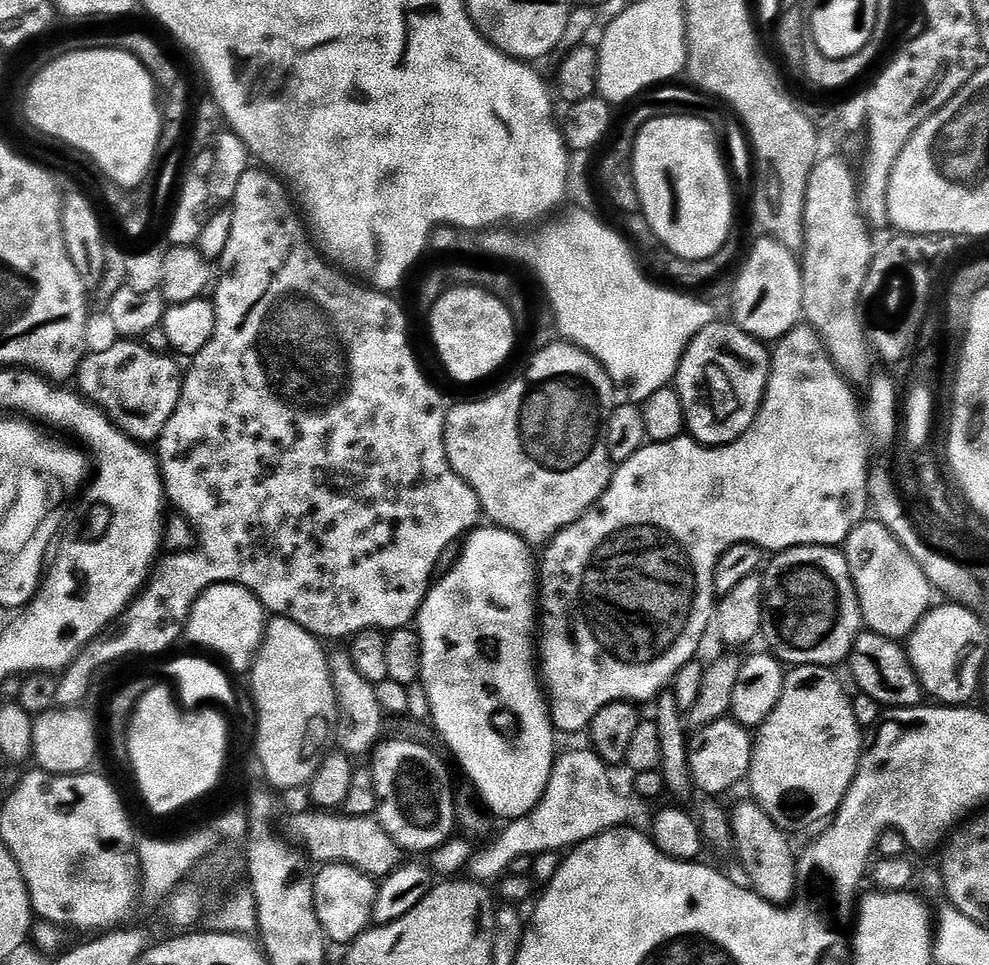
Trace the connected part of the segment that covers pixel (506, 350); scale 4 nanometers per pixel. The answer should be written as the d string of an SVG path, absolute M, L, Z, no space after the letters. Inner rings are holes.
M453 286L445 292L442 298L438 298L436 304L431 305L430 312L432 312L432 344L436 347L436 352L440 355L440 360L444 363L444 368L457 380L460 384L472 384L475 380L484 380L487 378L491 372L496 372L508 359L512 356L512 347L516 344L516 339L518 339L518 333L516 330L516 323L514 318L510 314L510 310L505 304L498 298L494 298L488 292L485 292L483 288L470 288L467 286Z

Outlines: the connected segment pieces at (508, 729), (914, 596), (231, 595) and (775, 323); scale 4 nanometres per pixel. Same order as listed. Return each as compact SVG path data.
M477 527L467 533L466 539L463 541L464 549L461 550L456 565L441 580L439 577L429 587L428 597L424 599L424 605L420 607L420 614L414 621L420 634L420 649L422 650L419 683L423 685L429 698L431 723L436 723L436 728L440 731L445 746L456 755L457 762L464 767L464 772L468 775L465 777L478 789L484 804L492 811L493 817L515 818L534 810L536 804L543 797L551 776L552 765L558 755L558 748L556 748L558 736L552 727L546 692L542 687L542 677L538 671L538 644L534 639L538 632L537 557L532 557L533 549L521 536L515 536L513 532L508 532L504 528L484 527Z
M874 518L865 519L849 534L844 543L844 553L859 598L863 625L869 631L895 641L910 636L918 621L931 608L934 597L934 589L921 567Z
M215 584L201 594L198 602L194 602L188 619L186 640L224 656L223 663L233 673L247 673L264 640L265 623L266 609L250 590L246 590L241 584Z
M763 238L752 248L740 277L736 280L736 293L732 296L732 312L734 322L746 334L750 334L761 342L775 342L785 336L802 320L802 274L800 260L793 249L782 246L774 239Z

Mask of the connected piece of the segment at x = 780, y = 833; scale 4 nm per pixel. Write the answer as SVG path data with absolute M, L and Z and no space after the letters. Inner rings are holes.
M745 798L741 804L730 808L735 855L740 855L740 864L748 875L747 883L752 891L758 893L771 904L787 905L797 895L796 858L792 850L789 833L779 828L762 810L759 804Z

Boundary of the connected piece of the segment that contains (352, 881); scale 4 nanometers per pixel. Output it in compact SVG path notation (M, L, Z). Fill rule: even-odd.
M326 864L319 871L320 873L315 873L312 882L318 922L322 922L322 930L333 945L351 945L352 941L357 940L363 932L367 932L373 923L372 907L377 881L348 864Z

